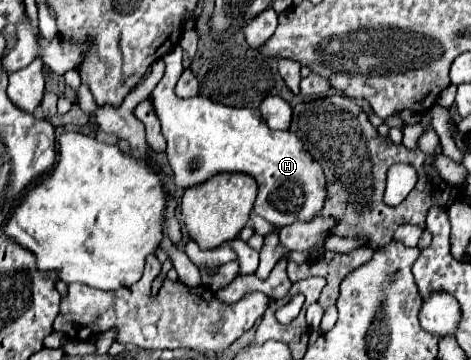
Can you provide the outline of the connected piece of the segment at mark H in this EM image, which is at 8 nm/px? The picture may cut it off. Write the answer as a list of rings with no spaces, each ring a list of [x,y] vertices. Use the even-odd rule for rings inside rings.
[[[179,45],[163,57],[166,65],[163,79],[157,83],[157,87],[151,93],[151,105],[155,105],[155,115],[161,123],[161,133],[167,139],[167,159],[173,171],[175,185],[181,189],[197,187],[217,173],[245,173],[245,175],[251,175],[259,185],[259,193],[253,205],[253,211],[257,215],[261,215],[263,219],[267,219],[269,223],[277,227],[285,227],[293,223],[295,219],[311,221],[323,209],[323,203],[327,197],[327,185],[325,185],[325,175],[323,175],[321,165],[309,155],[301,139],[291,131],[271,131],[263,123],[259,108],[237,109],[237,107],[221,105],[200,95],[190,99],[177,97],[173,89],[184,71],[182,58],[183,49]]]

